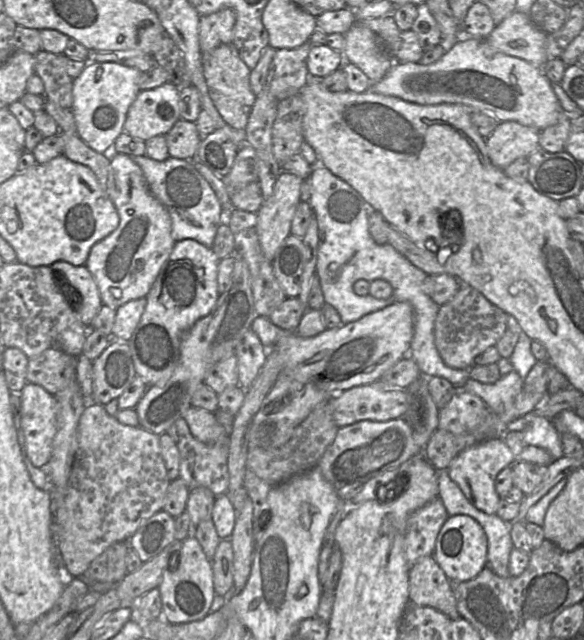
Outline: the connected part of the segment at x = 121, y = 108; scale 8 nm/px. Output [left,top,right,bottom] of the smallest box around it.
[72,62,141,153]

